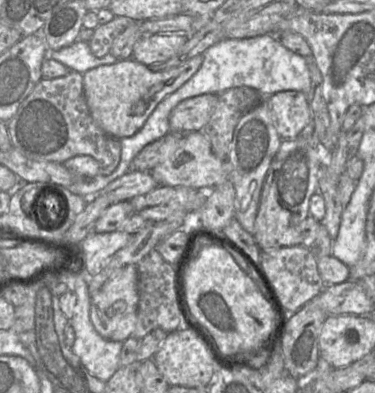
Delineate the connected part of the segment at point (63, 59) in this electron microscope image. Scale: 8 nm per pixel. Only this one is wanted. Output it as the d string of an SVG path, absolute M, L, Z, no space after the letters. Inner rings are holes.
M76 40L71 45L60 50L48 52L48 57L51 57L71 69L85 73L86 71L101 66L110 65L118 61L110 52L103 57L96 57L90 48L89 42Z

